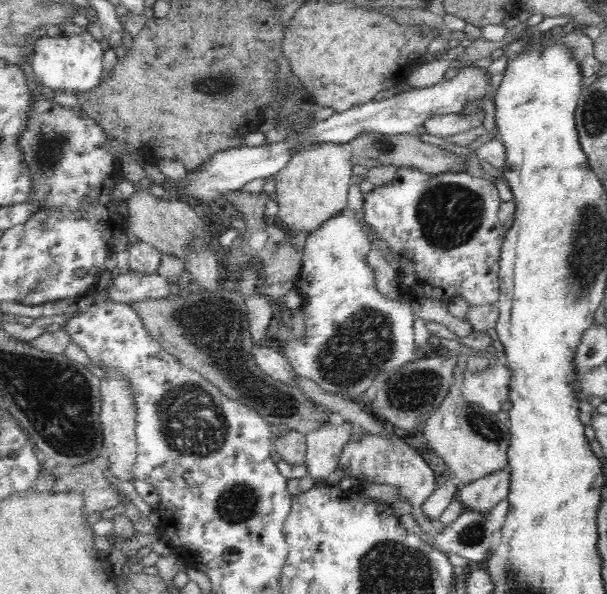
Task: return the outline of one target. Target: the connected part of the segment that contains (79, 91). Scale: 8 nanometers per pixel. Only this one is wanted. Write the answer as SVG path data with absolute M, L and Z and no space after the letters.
M88 31L72 36L44 36L34 43L31 59L35 79L52 91L66 91L75 96L90 94L102 80L104 49Z

